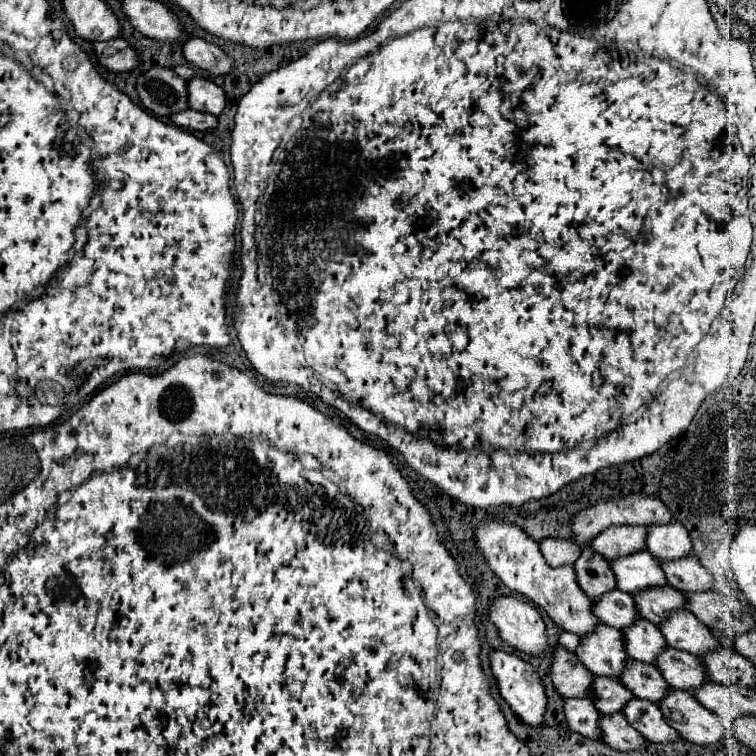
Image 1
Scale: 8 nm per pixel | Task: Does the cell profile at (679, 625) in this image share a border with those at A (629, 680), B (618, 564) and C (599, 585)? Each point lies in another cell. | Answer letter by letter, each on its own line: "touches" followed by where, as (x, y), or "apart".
A: apart
B: apart
C: apart

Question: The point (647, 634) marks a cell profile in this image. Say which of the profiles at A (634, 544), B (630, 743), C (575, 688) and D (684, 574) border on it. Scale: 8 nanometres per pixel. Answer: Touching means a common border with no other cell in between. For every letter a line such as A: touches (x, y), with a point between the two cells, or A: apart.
A: apart
B: apart
C: apart
D: apart

